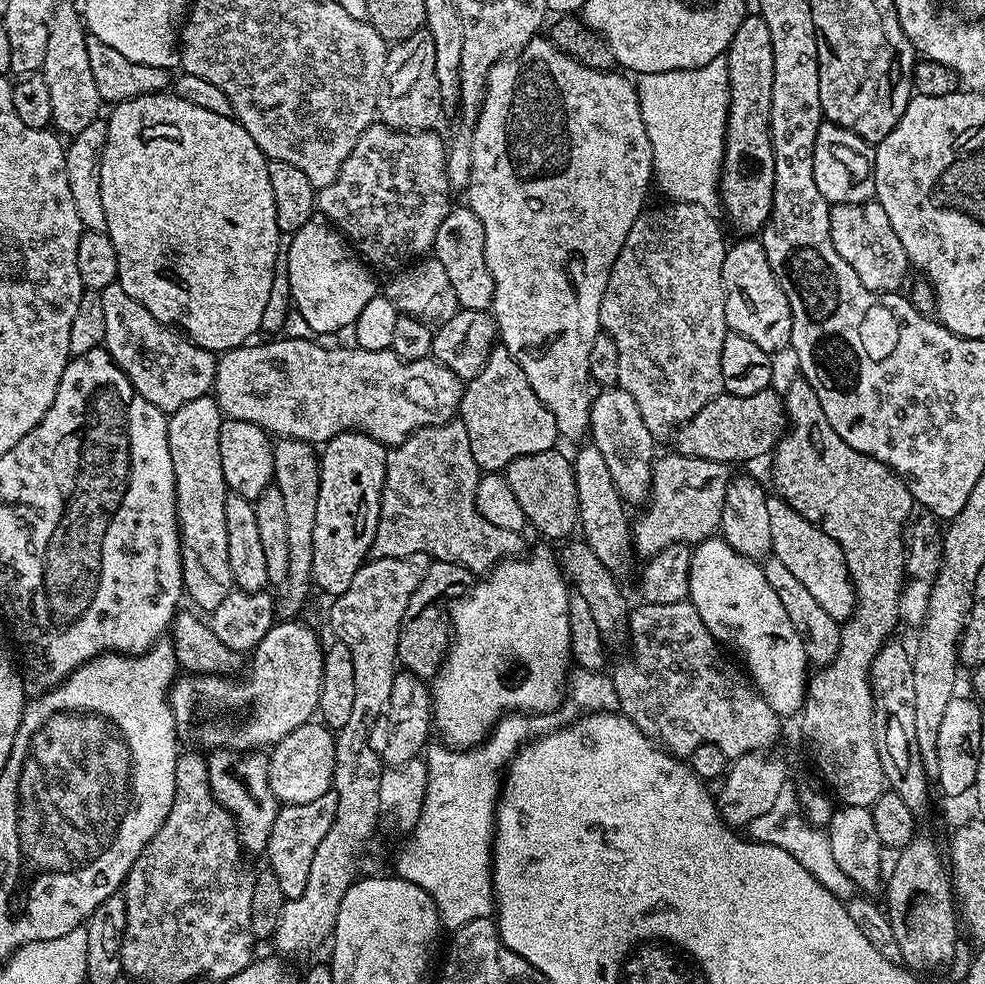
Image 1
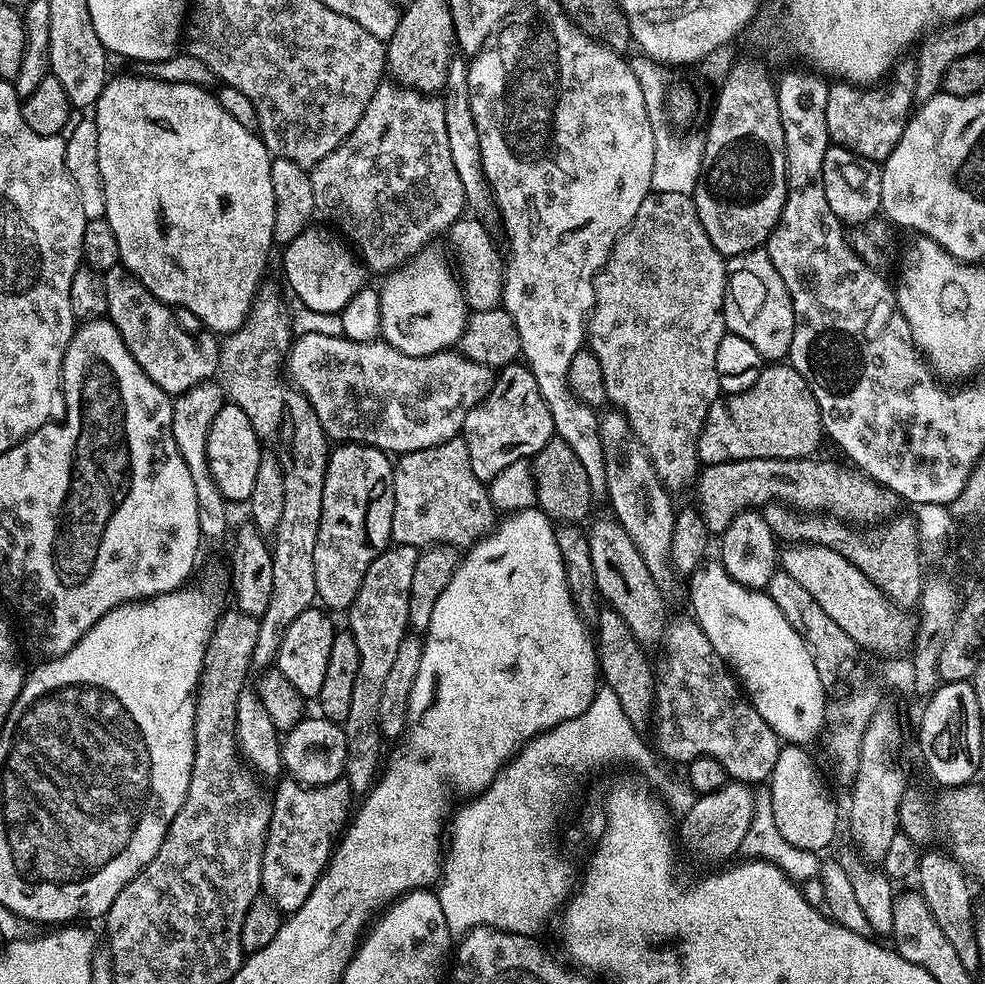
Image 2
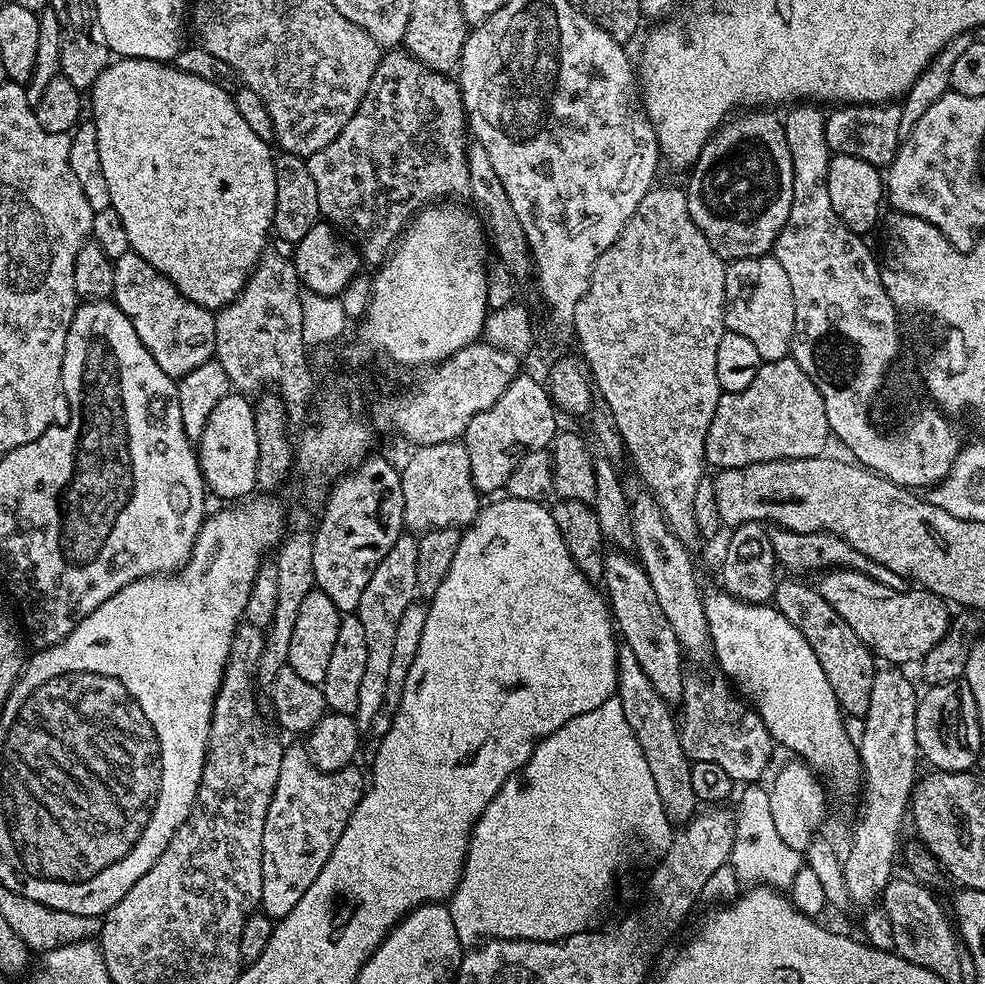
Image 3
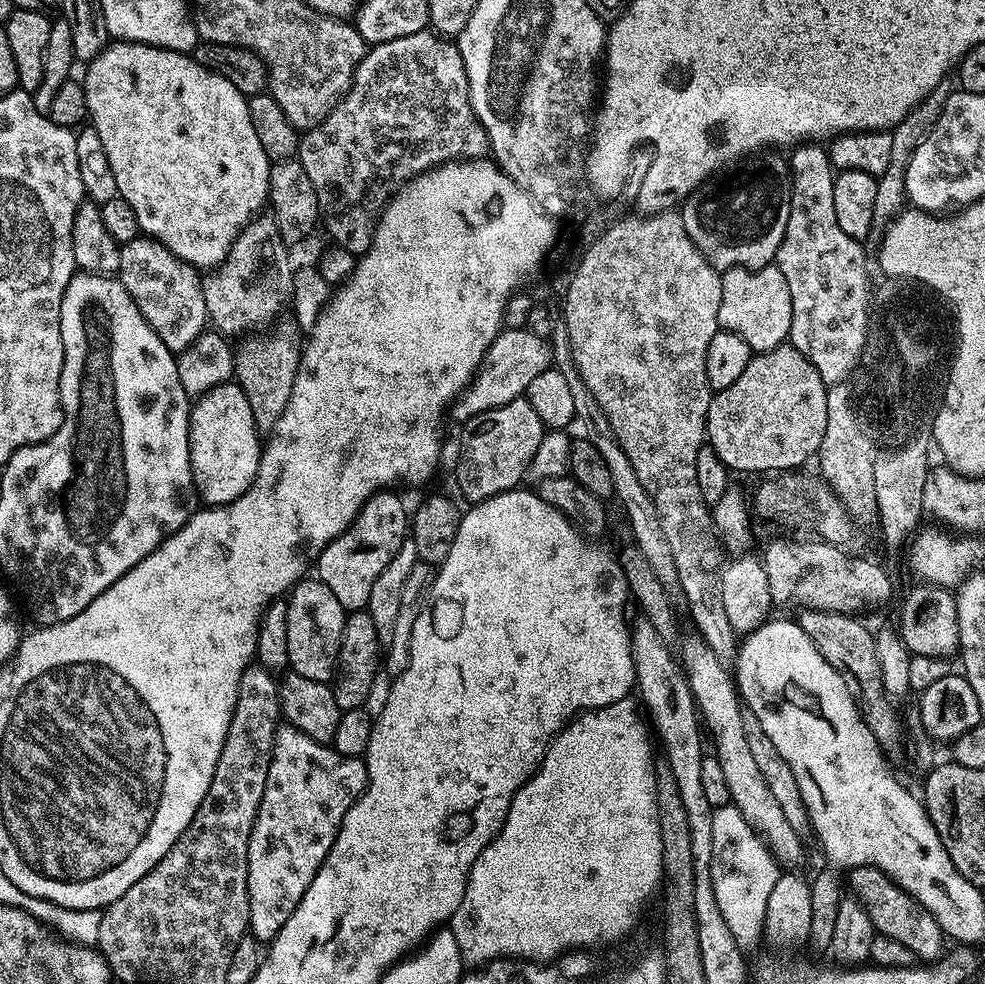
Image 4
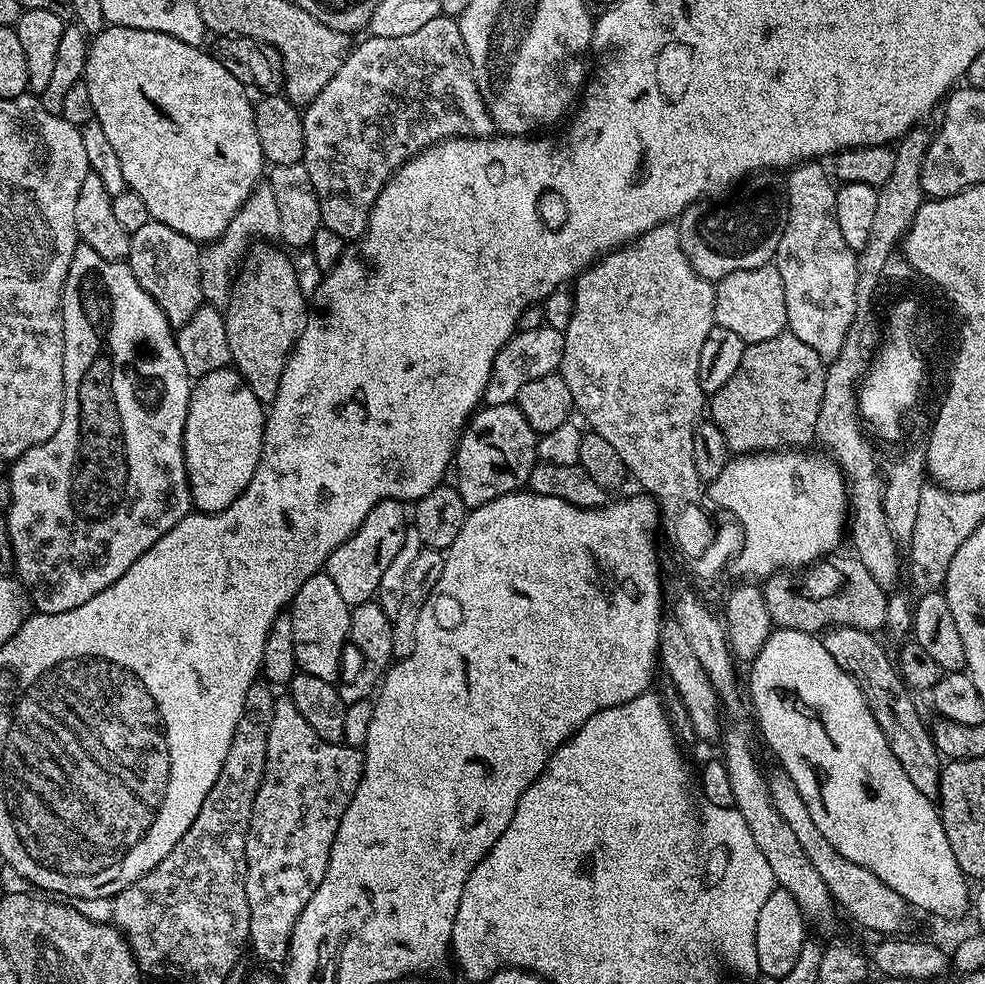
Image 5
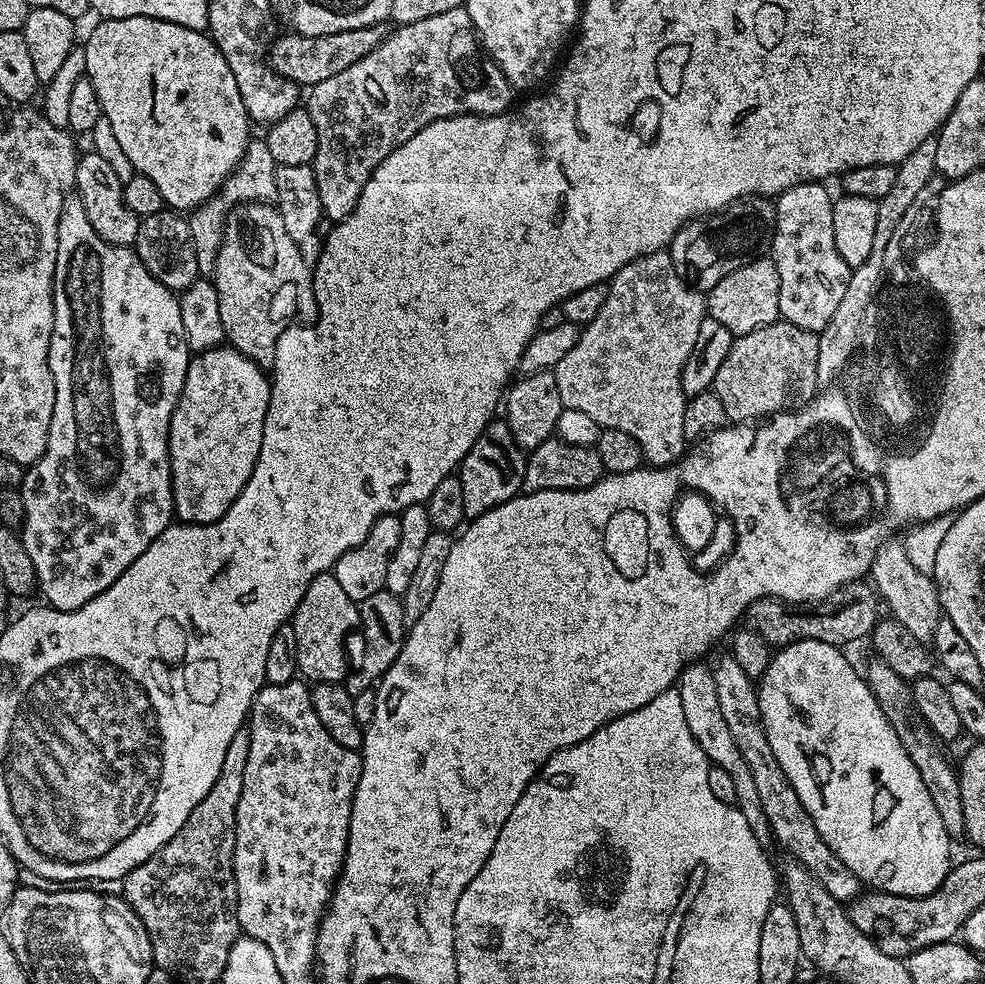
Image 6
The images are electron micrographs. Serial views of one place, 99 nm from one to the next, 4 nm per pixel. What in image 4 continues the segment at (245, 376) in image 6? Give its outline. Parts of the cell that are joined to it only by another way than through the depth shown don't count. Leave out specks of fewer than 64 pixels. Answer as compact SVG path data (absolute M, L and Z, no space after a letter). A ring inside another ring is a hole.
M229 382L214 386L214 390L191 405L188 445L196 494L205 505L229 504L246 494L258 474L262 436L256 431L254 414L250 414L250 401L239 384Z

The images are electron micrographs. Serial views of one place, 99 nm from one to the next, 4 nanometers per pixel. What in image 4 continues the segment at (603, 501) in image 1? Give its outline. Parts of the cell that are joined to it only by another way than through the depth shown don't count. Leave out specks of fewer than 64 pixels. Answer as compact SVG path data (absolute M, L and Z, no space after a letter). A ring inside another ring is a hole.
M645 616L631 623L629 640L631 642L632 661L635 664L636 690L640 692L641 703L646 704L654 722L655 733L660 734L662 746L666 752L665 763L671 768L678 792L686 809L687 822L690 825L691 861L694 865L694 888L713 886L712 862L715 856L713 846L713 818L715 811L704 797L700 771L702 770L702 724L696 710L696 700L685 678L684 667L675 651L668 646L667 637Z

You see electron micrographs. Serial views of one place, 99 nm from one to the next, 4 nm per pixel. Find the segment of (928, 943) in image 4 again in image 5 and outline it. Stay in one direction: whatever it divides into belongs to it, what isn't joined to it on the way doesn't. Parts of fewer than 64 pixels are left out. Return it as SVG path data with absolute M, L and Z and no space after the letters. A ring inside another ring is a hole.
M783 770L777 771L777 776L767 777L770 798L774 802L774 810L782 814L790 830L793 831L798 842L802 845L802 850L806 850L806 858L810 858L810 863L814 865L814 870L818 870L822 882L826 882L826 890L830 890L833 901L841 908L850 919L861 924L864 928L869 928L872 932L884 932L880 934L900 934L904 927L912 920L913 909L898 894L898 890L890 890L878 874L870 874L866 866L858 866L858 862L850 862L830 842L826 842L822 830L818 830L818 825L814 818L810 818L810 810L806 810L806 802L802 802L802 794L798 794L798 786Z

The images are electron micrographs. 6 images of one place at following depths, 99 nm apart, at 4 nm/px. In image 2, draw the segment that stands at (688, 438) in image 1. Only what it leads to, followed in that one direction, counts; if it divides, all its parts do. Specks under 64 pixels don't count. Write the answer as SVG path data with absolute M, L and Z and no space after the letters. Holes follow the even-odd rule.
M772 362L758 374L758 382L745 392L733 392L723 399L717 398L708 411L708 421L702 426L696 458L701 465L721 464L731 460L749 460L750 458L770 458L771 460L803 460L811 457L812 452L822 443L824 424L820 420L820 407L802 374L794 370L791 363Z

